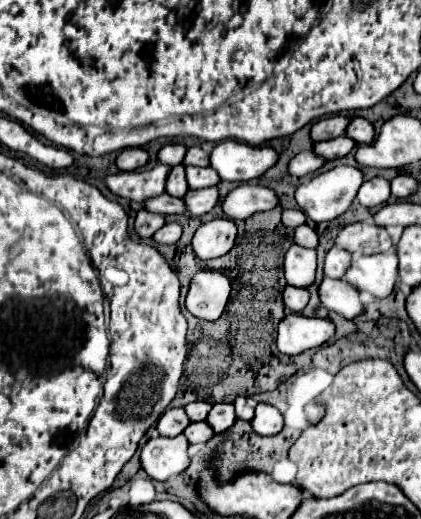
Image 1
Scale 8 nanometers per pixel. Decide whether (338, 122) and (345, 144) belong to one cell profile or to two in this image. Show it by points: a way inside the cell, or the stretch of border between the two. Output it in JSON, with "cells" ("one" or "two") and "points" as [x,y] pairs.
{"cells":"two","points":[[314,143],[333,140],[333,138],[338,138],[339,136],[346,135]]}

